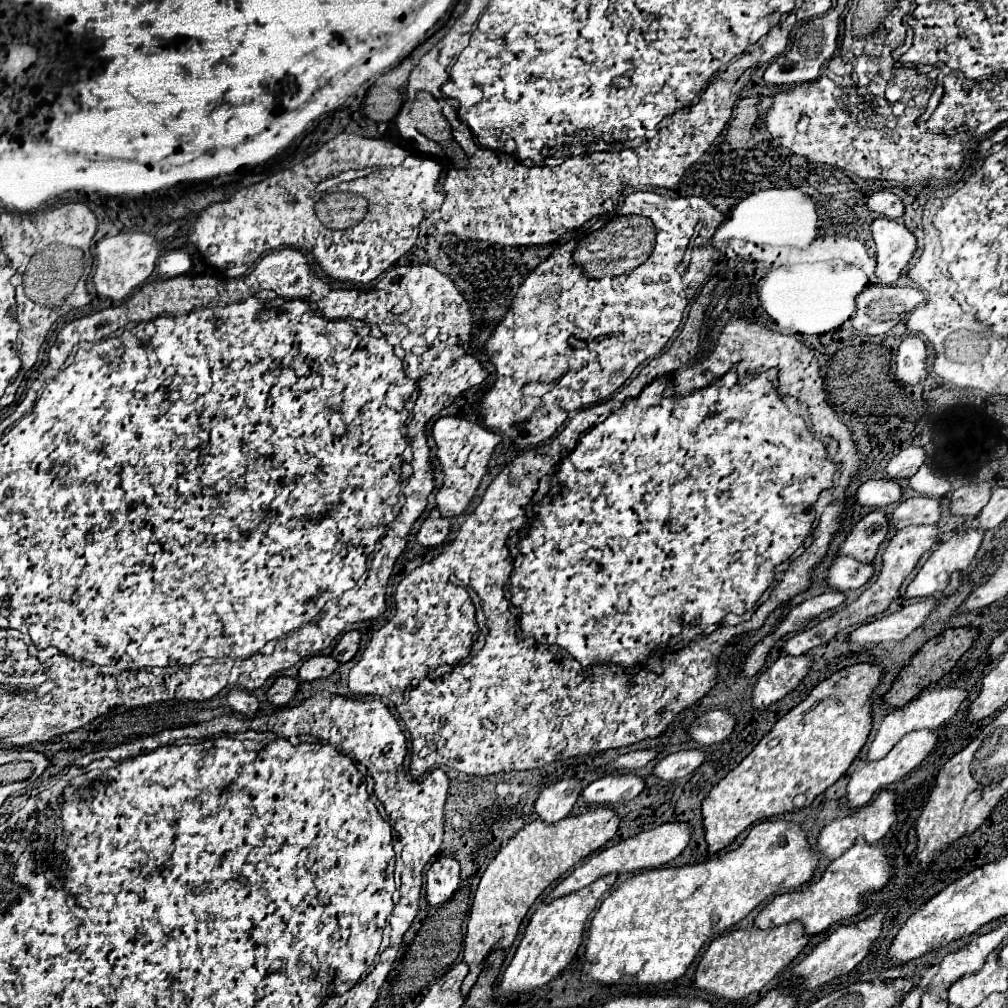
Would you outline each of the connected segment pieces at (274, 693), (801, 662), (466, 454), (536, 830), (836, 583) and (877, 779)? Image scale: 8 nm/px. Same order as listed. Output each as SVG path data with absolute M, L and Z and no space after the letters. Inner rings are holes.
M278 677L278 679L272 683L272 687L268 689L266 699L268 699L270 703L282 707L282 705L286 705L286 703L294 697L296 687L298 687L298 683L296 683L294 679L290 679L290 677Z
M780 655L766 671L760 673L752 689L752 707L768 707L790 693L808 673L810 659L806 655Z
M440 417L432 425L432 439L436 443L436 457L444 475L442 487L436 493L436 507L444 517L454 517L462 513L474 497L476 487L486 475L488 459L494 447L500 443L500 435L462 417Z
M592 809L578 817L566 817L558 823L532 821L524 825L510 843L492 859L484 871L472 909L468 915L468 931L464 937L464 963L470 967L460 991L466 997L476 983L486 957L496 949L508 949L520 929L522 917L536 901L536 897L562 873L574 867L578 861L588 857L592 851L600 849L618 831L618 817L612 809Z
M836 557L828 569L826 585L834 591L848 591L862 587L874 573L870 563L858 563L852 557Z
M916 731L916 733L908 733L904 735L894 749L880 761L868 763L866 767L854 771L848 779L848 787L846 787L846 799L848 799L848 807L850 809L858 809L862 805L866 805L876 793L880 793L882 789L886 789L888 785L892 785L894 781L900 781L904 775L908 775L914 767L918 767L928 753L934 749L936 745L936 733L934 731Z

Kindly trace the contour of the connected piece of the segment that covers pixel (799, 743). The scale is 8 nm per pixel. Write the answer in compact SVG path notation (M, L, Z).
M868 663L840 669L832 677L818 683L802 703L798 703L794 709L790 709L784 717L776 721L770 733L766 733L758 741L756 749L752 749L752 753L744 757L736 765L736 769L732 769L718 785L714 785L706 795L706 799L702 801L702 823L704 823L704 839L708 845L708 853L716 853L728 847L738 833L742 833L748 825L756 821L800 809L798 805L794 805L794 799L798 795L806 797L802 805L810 805L816 795L820 795L838 777L846 773L846 769L850 767L850 763L854 761L854 757L858 755L870 733L870 725L872 725L870 691L878 685L880 677L882 677L882 669Z

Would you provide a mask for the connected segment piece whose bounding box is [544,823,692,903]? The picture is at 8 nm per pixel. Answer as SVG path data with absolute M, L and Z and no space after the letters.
M664 823L664 825L658 825L658 827L650 829L650 831L642 831L642 833L634 835L634 837L628 837L628 839L624 839L624 841L612 845L612 847L606 847L600 853L592 855L584 865L576 867L566 879L562 879L552 889L552 893L546 895L544 903L552 901L556 897L564 897L564 895L568 895L572 891L578 891L578 889L594 883L596 879L600 879L604 875L610 875L610 873L620 875L620 873L634 873L634 871L656 869L660 865L666 865L686 849L686 845L690 841L690 833L692 833L692 829L686 823Z

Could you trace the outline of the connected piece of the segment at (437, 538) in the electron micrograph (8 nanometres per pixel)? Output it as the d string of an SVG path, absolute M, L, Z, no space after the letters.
M434 509L434 513L430 513L430 517L422 521L422 527L416 533L416 539L424 547L436 547L446 539L448 529L450 529L450 521L440 517L440 513Z

